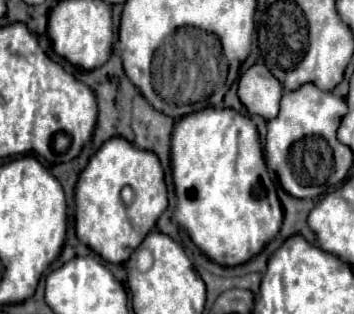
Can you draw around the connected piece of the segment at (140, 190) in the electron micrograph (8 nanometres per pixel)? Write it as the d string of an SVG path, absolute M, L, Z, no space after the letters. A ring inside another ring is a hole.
M111 137L99 147L79 175L75 187L77 237L105 261L125 263L145 235L155 227L165 207L167 189L159 157L153 151L135 147L123 137ZM125 185L133 189L133 201L129 205L125 205L121 199L121 189Z

